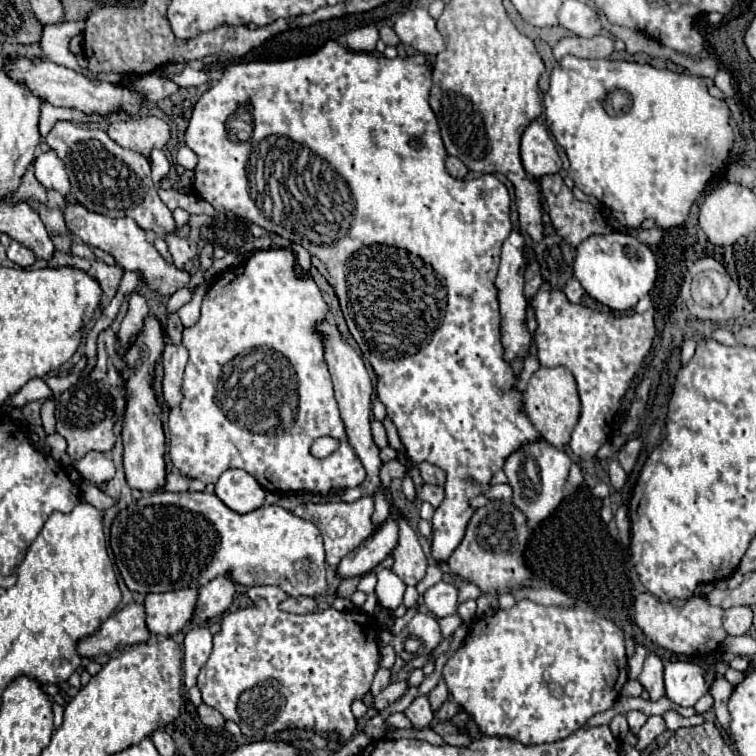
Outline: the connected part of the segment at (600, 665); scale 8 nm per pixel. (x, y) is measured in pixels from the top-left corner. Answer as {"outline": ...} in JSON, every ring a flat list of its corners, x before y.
{"outline":[[522,598,510,610,498,610,492,616,484,616,484,618,476,620,476,624,472,626,470,634,466,636,464,646,444,664,442,676,444,676,446,684,448,684,448,690,450,690,452,698,474,718,474,722,478,724,478,728,484,734,488,734,488,736,506,736,506,738,518,740,522,744,556,742,556,740,562,740,566,736,570,736,578,728,582,728,594,714,608,710,614,704,614,700,618,698,618,694,622,692,622,684,628,678,628,672,626,672,626,654,624,654,624,632,614,622,610,622,608,618,598,618,590,610,560,608,560,606,542,606,542,604,536,604,536,602,528,600,528,598]]}

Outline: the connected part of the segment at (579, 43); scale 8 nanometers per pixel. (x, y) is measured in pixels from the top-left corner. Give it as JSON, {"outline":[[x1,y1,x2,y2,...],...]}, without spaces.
{"outline":[[598,34,594,38,582,38,582,36,570,36,562,38,554,46,554,58,560,60,564,56,576,56,576,58,608,58,614,50,614,40,606,34]]}

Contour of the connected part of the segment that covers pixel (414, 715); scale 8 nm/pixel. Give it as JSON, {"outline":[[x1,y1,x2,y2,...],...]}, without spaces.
{"outline":[[418,696,408,708,406,708,408,718,414,722,414,728,426,728,432,720,432,708,428,702,428,696]]}

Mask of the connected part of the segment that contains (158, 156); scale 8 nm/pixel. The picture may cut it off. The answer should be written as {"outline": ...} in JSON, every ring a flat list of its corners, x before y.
{"outline":[[154,150,150,156,152,156,152,164,154,164,154,166,152,166,152,178,154,178,154,182,158,184,160,178,168,174,170,164,168,164,168,158,166,158,166,154,164,154,162,150]]}

